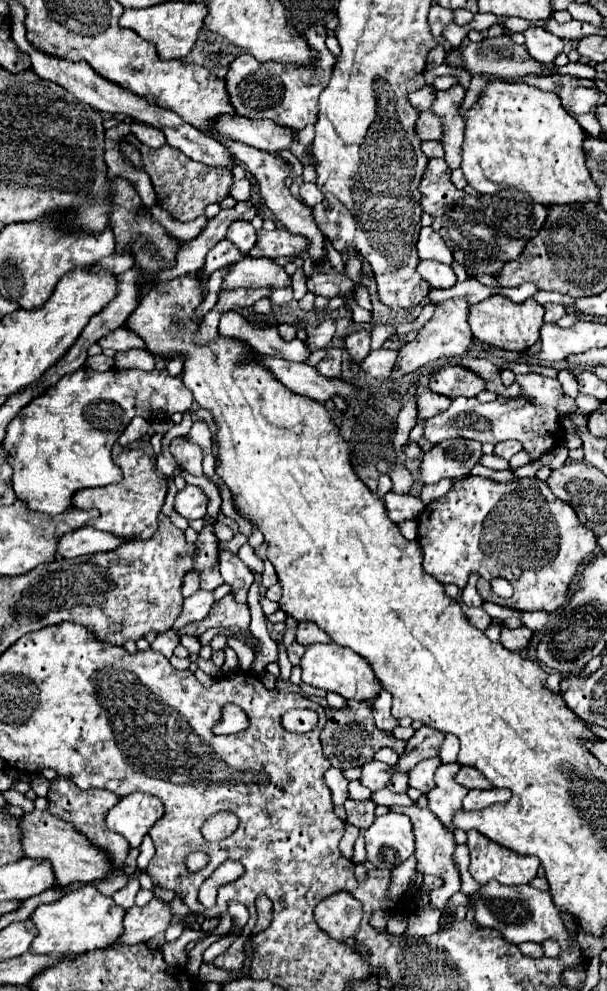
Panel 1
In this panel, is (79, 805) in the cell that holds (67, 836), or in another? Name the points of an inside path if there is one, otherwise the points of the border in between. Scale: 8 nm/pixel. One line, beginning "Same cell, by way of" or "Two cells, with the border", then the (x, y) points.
Two cells, with the border (48, 810), (54, 816), (58, 816), (58, 818), (66, 822), (71, 822), (79, 833), (89, 837), (90, 842), (93, 842), (99, 849), (104, 851)

